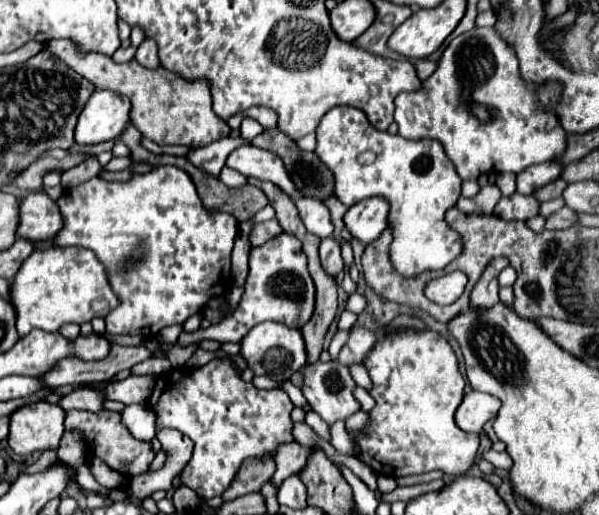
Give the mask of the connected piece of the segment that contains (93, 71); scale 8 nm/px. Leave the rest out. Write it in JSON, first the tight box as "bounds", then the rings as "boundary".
{"bounds":[47,40,231,146],"boundary":[[[51,40],[47,48],[53,56],[73,68],[77,74],[87,78],[95,88],[113,90],[125,94],[131,100],[131,124],[149,140],[157,144],[183,144],[183,146],[207,146],[219,138],[229,136],[231,128],[225,120],[215,116],[211,110],[211,92],[207,80],[187,80],[175,72],[165,70],[163,66],[157,70],[145,68],[135,60],[117,64],[109,56],[89,52],[79,56],[75,52],[75,44],[69,40]]]}

